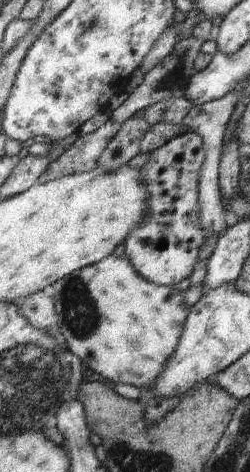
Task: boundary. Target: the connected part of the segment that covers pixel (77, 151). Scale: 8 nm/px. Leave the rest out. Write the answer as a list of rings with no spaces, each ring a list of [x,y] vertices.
[[[110,119],[90,134],[79,136],[63,155],[59,155],[53,163],[47,165],[45,173],[39,176],[37,184],[69,176],[75,173],[87,173],[98,166],[100,153],[105,151],[107,145],[121,125],[113,123]]]

